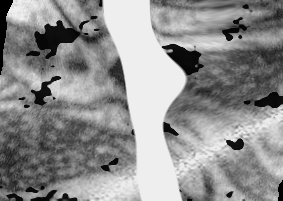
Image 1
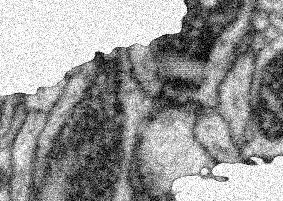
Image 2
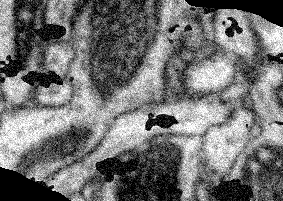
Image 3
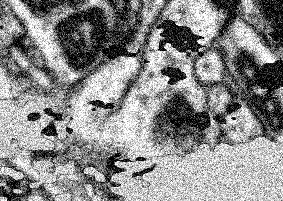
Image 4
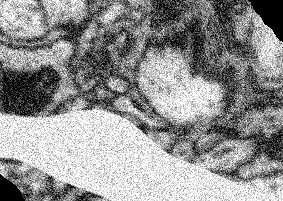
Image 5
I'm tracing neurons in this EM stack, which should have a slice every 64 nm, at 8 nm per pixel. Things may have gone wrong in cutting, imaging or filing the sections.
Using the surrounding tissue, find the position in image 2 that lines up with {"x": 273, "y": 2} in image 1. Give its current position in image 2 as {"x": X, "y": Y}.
{"x": 264, "y": 37}

